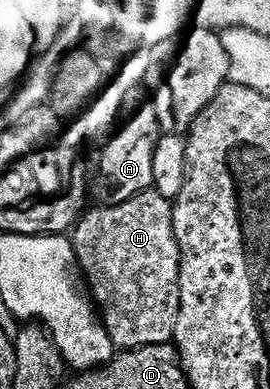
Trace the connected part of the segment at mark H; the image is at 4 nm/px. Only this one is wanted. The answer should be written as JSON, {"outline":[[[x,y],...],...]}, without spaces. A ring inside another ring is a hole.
{"outline":[[[149,189],[126,202],[105,204],[102,207],[102,210],[90,209],[82,214],[81,221],[71,231],[71,241],[88,293],[99,311],[101,321],[105,323],[105,330],[111,336],[114,347],[121,352],[137,350],[140,346],[172,343],[181,307],[181,253],[175,240],[173,203],[163,200],[157,190]]]}

